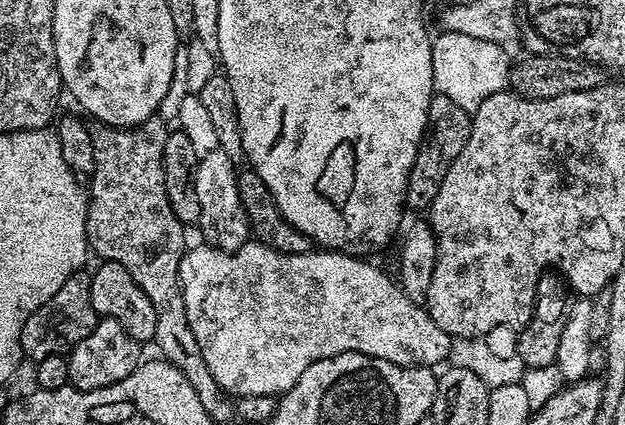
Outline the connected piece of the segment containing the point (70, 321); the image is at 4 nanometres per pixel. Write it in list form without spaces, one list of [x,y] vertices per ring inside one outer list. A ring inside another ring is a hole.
[[[79,271],[64,279],[64,287],[60,291],[50,294],[42,306],[32,311],[22,328],[20,343],[22,352],[31,362],[38,362],[40,359],[48,359],[48,355],[57,353],[66,355],[74,346],[80,344],[92,331],[100,320],[98,312],[92,307],[92,283],[91,274],[86,271]]]

